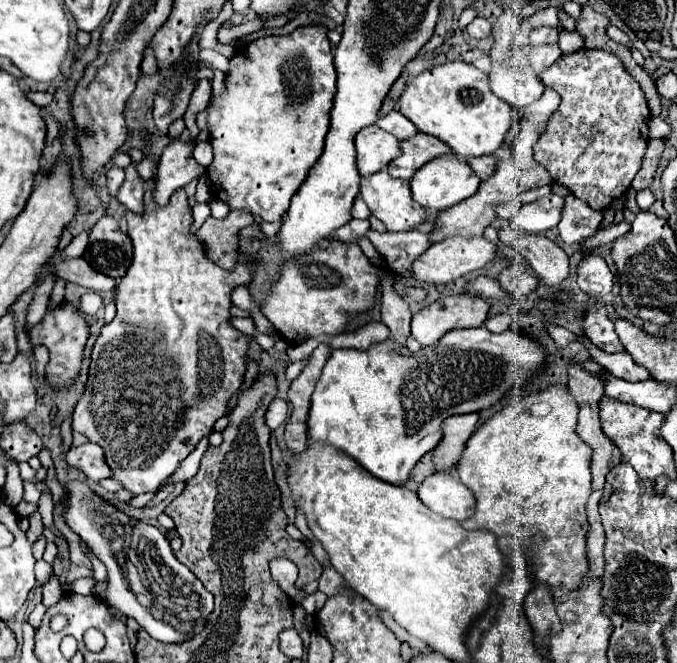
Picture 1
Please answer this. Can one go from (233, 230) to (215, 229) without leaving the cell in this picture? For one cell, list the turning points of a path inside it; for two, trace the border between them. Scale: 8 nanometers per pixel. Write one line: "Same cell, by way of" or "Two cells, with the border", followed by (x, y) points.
Same cell, by way of (224, 232)

